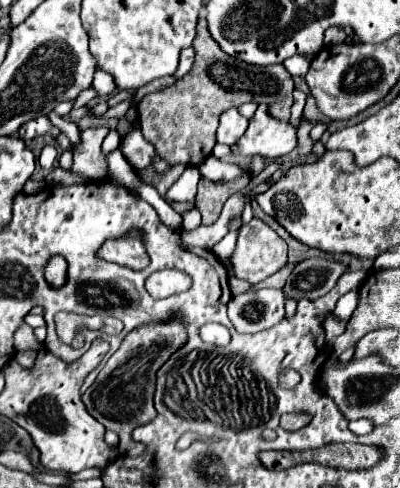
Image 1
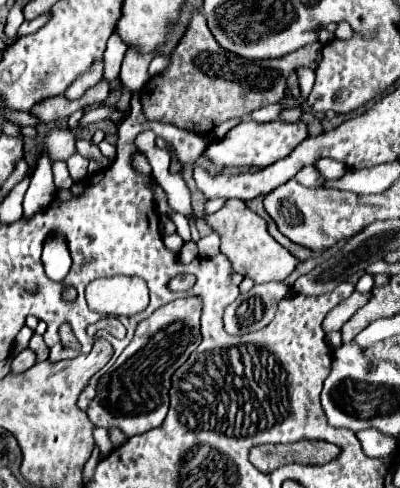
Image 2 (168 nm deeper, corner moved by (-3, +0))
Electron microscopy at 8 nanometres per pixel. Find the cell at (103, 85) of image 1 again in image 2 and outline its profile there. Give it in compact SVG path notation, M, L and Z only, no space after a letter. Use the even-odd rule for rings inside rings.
M112 33L112 37L108 39L108 47L104 53L104 81L116 81L120 75L120 65L126 53L126 45L122 43L122 39Z

